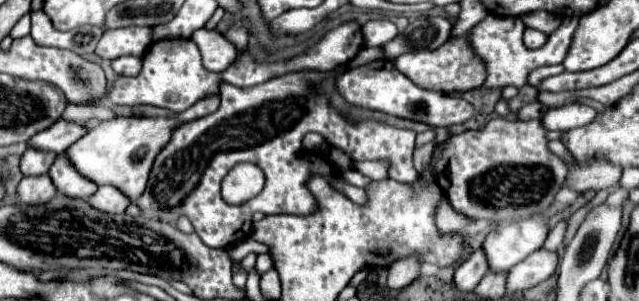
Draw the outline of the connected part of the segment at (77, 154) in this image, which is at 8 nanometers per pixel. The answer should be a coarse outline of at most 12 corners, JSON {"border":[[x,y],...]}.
{"border":[[219,95],[179,117],[115,117],[65,155],[95,185],[135,205],[179,123],[217,111]]}

